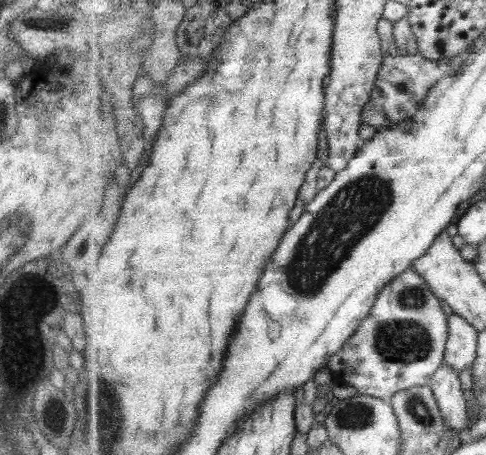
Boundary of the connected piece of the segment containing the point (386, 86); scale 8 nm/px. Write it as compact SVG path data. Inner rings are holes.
M382 18L378 29L384 58L378 80L376 80L376 88L371 94L372 99L365 106L362 121L380 130L414 118L425 103L432 86L436 86L444 77L452 76L462 69L464 58L454 55L430 60L424 55L404 55L397 47L397 42L394 42L394 22Z

